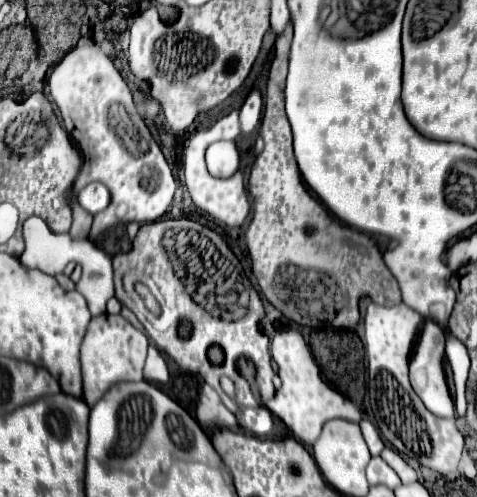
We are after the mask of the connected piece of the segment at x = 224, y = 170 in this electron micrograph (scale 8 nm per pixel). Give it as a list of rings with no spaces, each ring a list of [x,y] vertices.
[[[219,140],[207,148],[207,168],[215,178],[229,178],[239,170],[241,158],[233,140]]]

